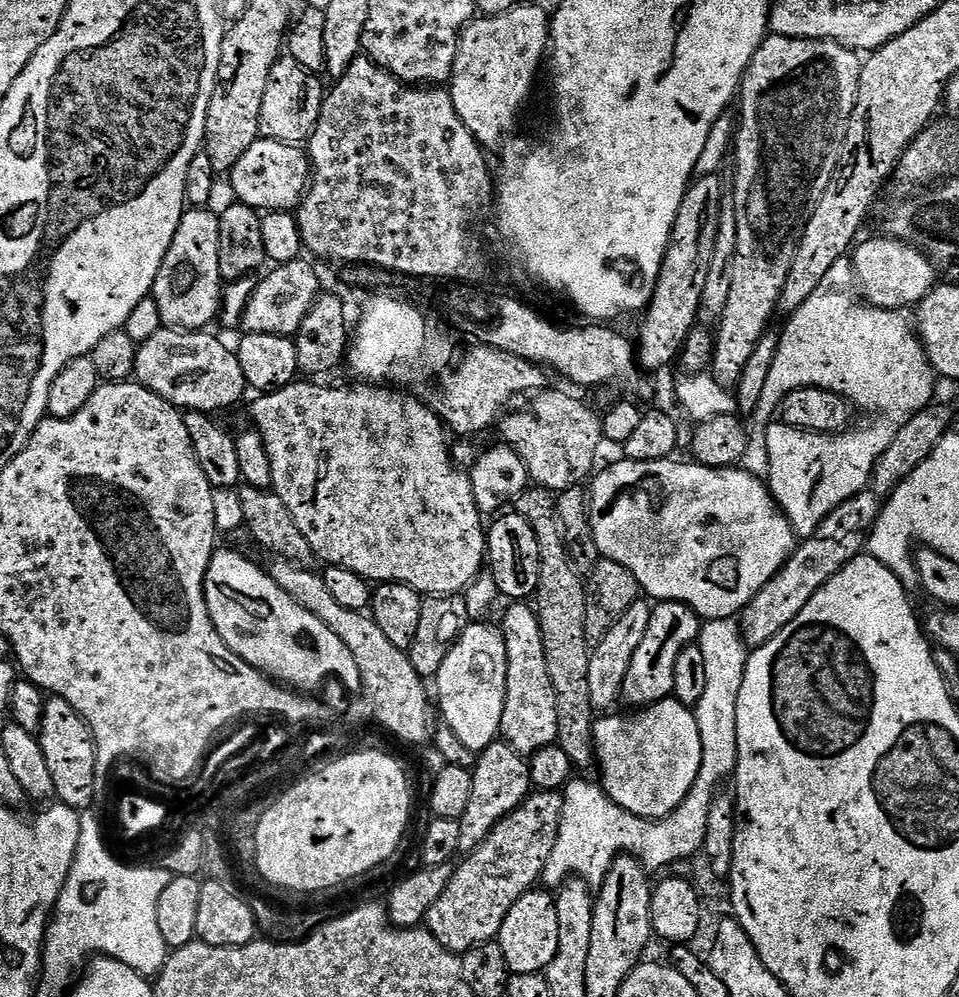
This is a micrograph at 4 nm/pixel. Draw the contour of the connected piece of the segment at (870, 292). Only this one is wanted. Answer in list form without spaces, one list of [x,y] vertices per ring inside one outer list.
[[[895,238],[883,239],[868,240],[865,244],[857,243],[854,248],[856,276],[860,279],[865,294],[869,296],[865,297],[878,308],[908,310],[908,307],[911,309],[913,306],[919,306],[933,288],[937,287],[936,265],[915,244],[908,244],[905,240]]]

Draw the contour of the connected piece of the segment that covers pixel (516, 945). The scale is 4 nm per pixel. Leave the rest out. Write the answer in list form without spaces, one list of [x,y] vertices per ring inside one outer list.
[[[533,890],[526,893],[514,906],[510,906],[510,914],[506,914],[506,922],[502,922],[498,942],[502,946],[502,954],[506,954],[509,973],[518,976],[535,976],[547,973],[550,962],[554,962],[554,954],[558,954],[558,910],[556,898],[551,891]]]

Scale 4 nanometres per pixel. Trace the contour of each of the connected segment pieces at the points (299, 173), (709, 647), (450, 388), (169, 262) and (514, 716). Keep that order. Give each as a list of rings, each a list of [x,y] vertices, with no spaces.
[[[261,138],[238,158],[238,166],[230,173],[232,192],[237,201],[257,210],[292,212],[299,208],[300,201],[312,179],[312,166],[307,151],[295,144],[283,144],[277,140]]]
[[[735,619],[707,621],[700,629],[698,643],[702,655],[706,658],[706,690],[694,706],[702,738],[702,766],[690,794],[669,816],[663,816],[661,820],[644,820],[640,816],[622,810],[622,806],[618,806],[604,793],[599,783],[591,784],[590,781],[579,780],[579,778],[569,780],[568,785],[562,790],[564,805],[562,806],[562,822],[558,830],[558,842],[546,862],[542,877],[543,883],[549,884],[545,884],[549,889],[559,889],[560,885],[573,878],[582,879],[590,886],[599,886],[604,883],[614,861],[625,854],[636,857],[645,868],[655,870],[655,868],[668,868],[675,860],[686,859],[691,848],[703,849],[706,828],[710,822],[710,806],[718,795],[716,787],[727,776],[729,779],[736,771],[738,694],[742,694],[742,680],[746,674],[750,649],[744,643],[744,635],[740,633],[739,623]]]
[[[483,346],[475,347],[465,354],[460,365],[457,363],[443,377],[444,393],[440,396],[440,404],[444,407],[442,419],[460,438],[476,438],[472,436],[486,431],[492,423],[493,427],[501,419],[508,400],[524,396],[527,392],[539,394],[549,387],[548,380],[544,377],[545,369],[541,365],[531,364],[526,358],[518,358],[518,354],[506,354],[502,350]]]
[[[189,207],[178,222],[174,242],[166,250],[162,270],[152,287],[151,299],[160,308],[161,321],[167,327],[177,330],[204,330],[211,320],[220,315],[224,298],[225,280],[218,270],[220,249],[220,217],[207,207]]]
[[[512,602],[507,606],[509,608],[504,612],[502,631],[506,642],[508,678],[500,736],[503,743],[511,746],[519,756],[531,758],[538,750],[556,743],[558,706],[554,702],[550,670],[546,670],[542,626],[538,626],[535,607],[528,602]]]

